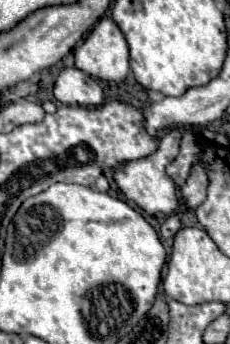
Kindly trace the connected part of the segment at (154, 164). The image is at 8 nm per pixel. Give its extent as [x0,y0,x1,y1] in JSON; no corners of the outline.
[113,129,179,217]

